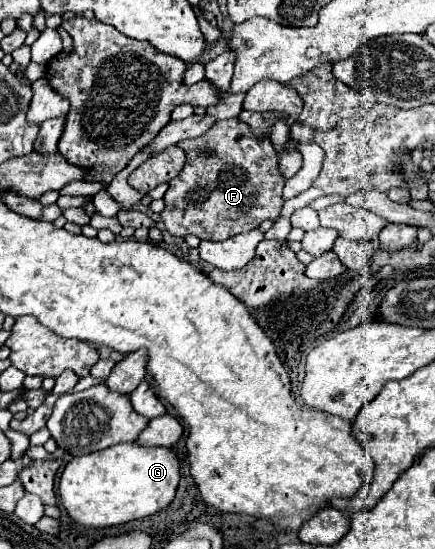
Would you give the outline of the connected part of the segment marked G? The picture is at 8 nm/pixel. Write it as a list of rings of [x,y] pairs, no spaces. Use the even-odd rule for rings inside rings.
[[[117,443],[97,453],[73,457],[59,481],[61,503],[85,527],[111,527],[165,509],[177,491],[179,461],[171,449]]]

